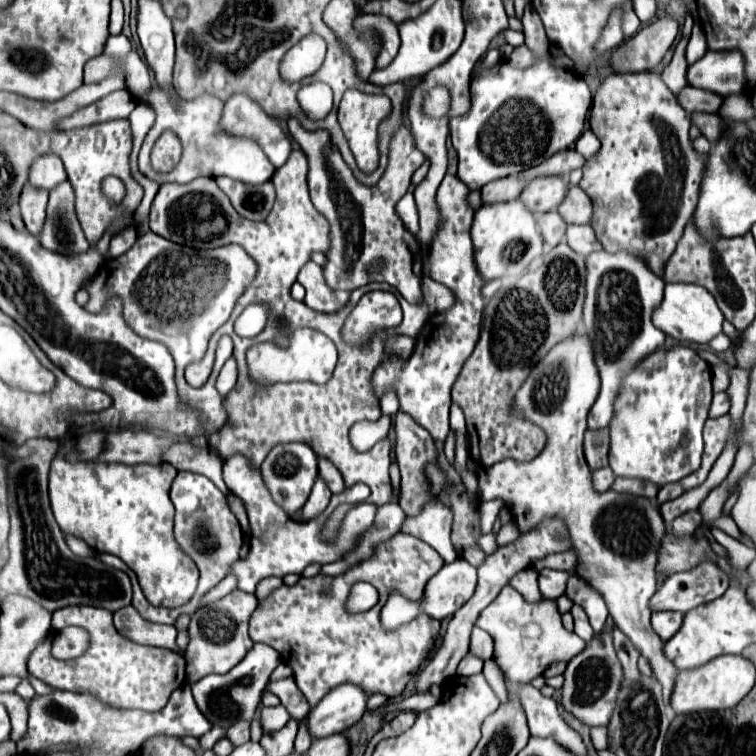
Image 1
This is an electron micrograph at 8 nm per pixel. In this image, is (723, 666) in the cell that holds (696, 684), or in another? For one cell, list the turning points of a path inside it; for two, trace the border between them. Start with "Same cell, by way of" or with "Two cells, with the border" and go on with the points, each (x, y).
Same cell, by way of (700, 688)

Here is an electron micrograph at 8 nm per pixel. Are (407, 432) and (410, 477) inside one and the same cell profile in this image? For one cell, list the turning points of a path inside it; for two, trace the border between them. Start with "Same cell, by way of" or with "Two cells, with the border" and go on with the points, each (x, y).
Same cell, by way of (413, 470)

